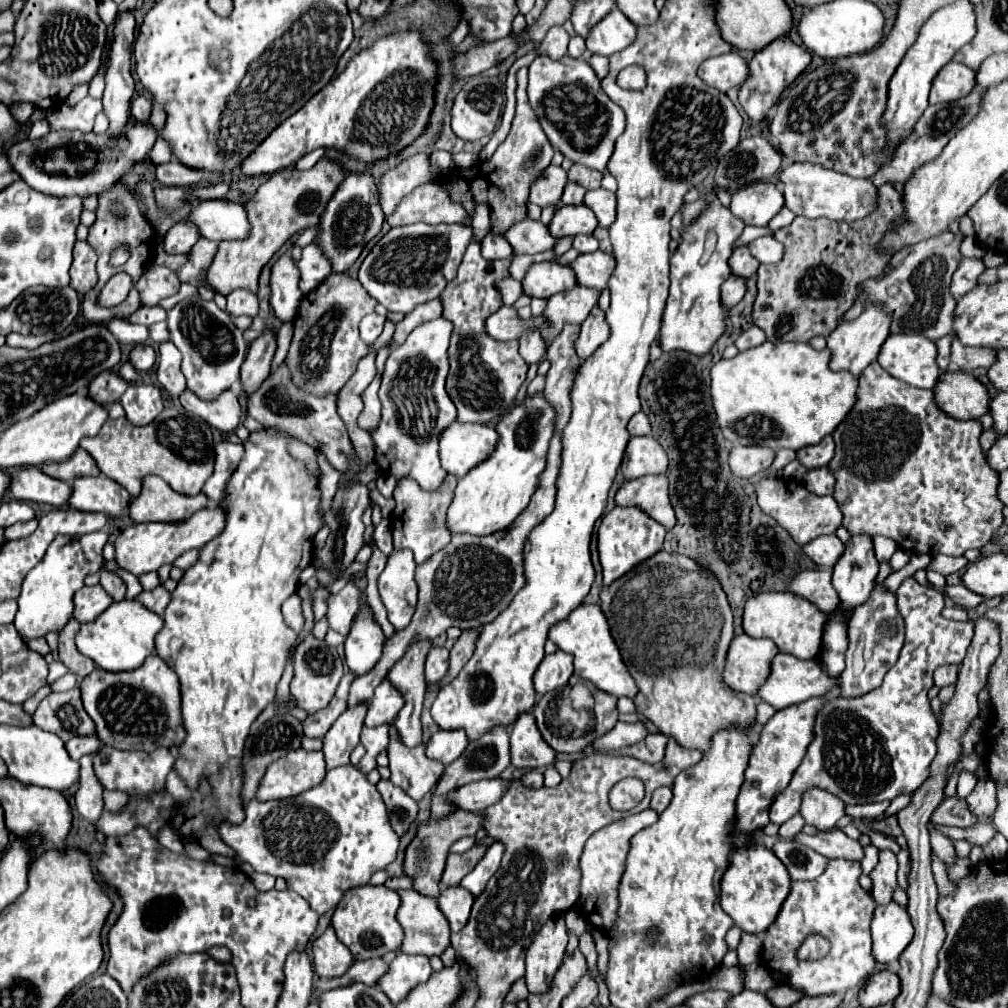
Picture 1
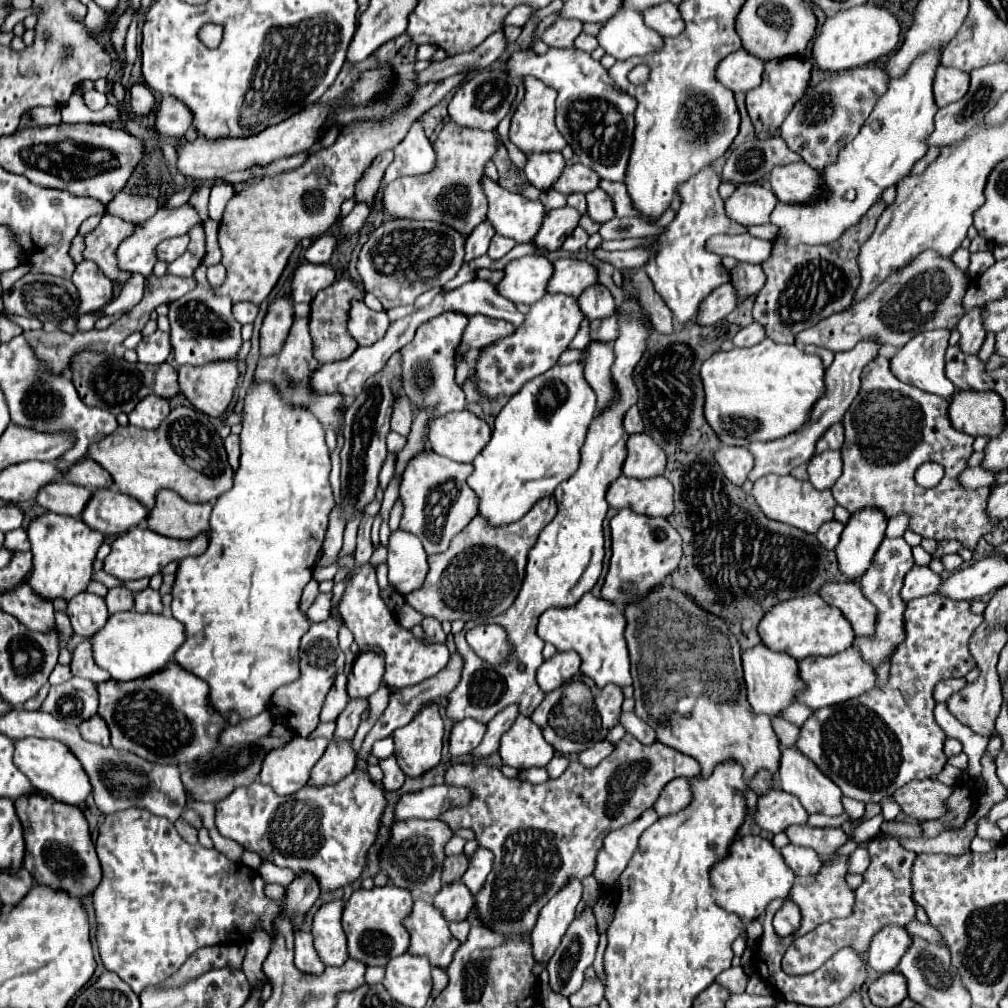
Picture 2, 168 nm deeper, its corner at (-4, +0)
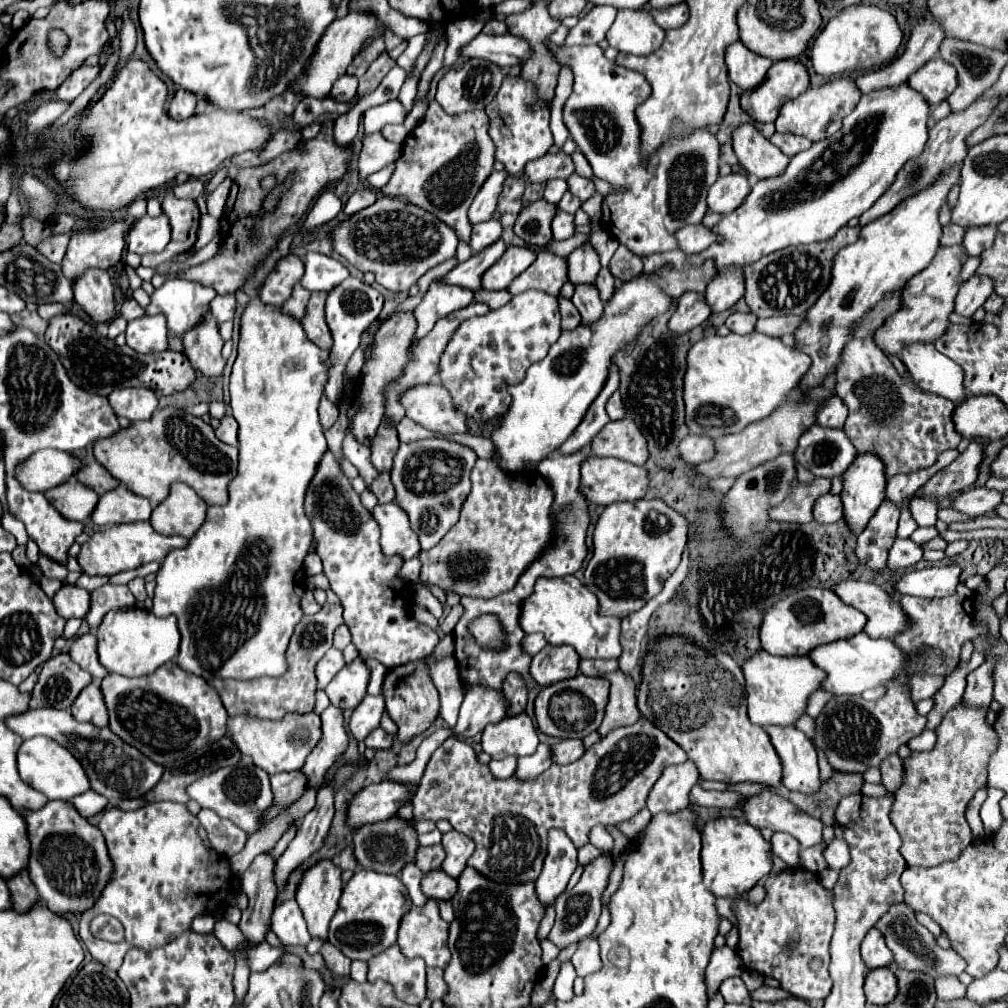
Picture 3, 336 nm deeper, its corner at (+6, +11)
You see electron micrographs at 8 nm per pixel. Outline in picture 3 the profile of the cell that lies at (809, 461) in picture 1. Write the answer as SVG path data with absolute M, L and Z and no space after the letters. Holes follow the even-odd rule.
M832 393L816 411L816 423L822 427L844 427L844 421L848 417L848 407L844 401Z

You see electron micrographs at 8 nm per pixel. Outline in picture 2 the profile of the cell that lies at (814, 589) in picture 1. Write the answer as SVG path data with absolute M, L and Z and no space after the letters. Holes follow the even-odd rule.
M830 582L818 590L826 604L838 608L850 620L856 636L872 636L876 622L876 608L862 596L854 582Z

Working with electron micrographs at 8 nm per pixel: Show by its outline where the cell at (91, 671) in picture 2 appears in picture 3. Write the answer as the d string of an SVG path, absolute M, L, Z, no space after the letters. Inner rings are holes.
M88 633L88 635L74 639L74 643L70 647L70 655L72 655L72 661L78 663L84 671L88 671L96 681L100 681L100 679L104 679L104 675L108 675L108 671L100 665L98 655L96 655L96 635Z

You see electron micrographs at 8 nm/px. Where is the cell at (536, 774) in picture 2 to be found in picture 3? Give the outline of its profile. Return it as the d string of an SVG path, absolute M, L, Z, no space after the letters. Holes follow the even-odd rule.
M516 757L500 759L500 761L490 761L488 767L490 767L492 775L496 775L496 779L508 779L516 771Z

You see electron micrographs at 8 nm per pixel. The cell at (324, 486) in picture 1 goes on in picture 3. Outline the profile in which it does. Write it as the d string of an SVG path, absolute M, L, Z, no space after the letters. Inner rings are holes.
M323 394L318 408L319 419L323 431L328 430L337 421L339 416L338 411L338 406L329 402L326 395Z

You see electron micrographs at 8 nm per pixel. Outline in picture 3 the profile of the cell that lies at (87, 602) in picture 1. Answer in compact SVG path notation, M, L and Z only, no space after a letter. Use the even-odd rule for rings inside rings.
M66 583L56 591L56 595L52 597L52 603L54 603L60 617L84 619L90 609L90 593L86 589L80 589L80 587Z

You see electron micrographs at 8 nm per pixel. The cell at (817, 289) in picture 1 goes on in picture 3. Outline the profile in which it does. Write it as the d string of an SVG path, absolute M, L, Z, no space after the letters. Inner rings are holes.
M842 227L836 233L836 237L828 239L824 243L788 247L784 251L776 251L772 255L766 255L764 259L744 267L746 305L750 307L750 311L756 317L804 315L828 287L834 255L842 247L854 243L858 239L858 233L860 233L860 227Z

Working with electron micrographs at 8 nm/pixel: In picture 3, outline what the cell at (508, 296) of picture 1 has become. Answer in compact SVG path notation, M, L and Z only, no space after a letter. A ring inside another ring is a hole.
M430 101L424 119L406 137L402 145L402 155L396 159L396 171L390 183L382 189L382 193L386 197L402 197L412 205L430 211L440 221L456 229L458 239L468 243L472 229L472 225L468 223L468 207L476 197L476 191L482 187L484 179L492 173L492 169L494 169L494 143L488 135L488 115L480 109L466 111L460 115L448 115L436 101Z

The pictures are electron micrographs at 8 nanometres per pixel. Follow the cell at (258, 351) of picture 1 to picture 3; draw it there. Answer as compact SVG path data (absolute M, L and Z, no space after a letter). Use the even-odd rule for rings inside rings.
M288 253L286 257L278 259L276 267L266 277L262 291L260 291L260 299L264 303L280 307L284 303L284 299L290 297L294 285L302 279L302 275L304 275L302 259L298 255Z

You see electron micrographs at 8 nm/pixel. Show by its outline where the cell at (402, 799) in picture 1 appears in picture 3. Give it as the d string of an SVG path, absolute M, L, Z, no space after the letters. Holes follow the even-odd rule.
M376 727L376 731L372 731L372 735L368 735L364 739L366 747L374 747L374 749L390 749L392 747L392 735L386 733L382 727Z

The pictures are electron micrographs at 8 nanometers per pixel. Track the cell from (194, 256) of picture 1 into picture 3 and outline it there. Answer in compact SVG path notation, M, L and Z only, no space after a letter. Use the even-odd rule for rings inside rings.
M166 193L164 201L162 201L162 211L170 219L172 239L164 251L144 255L142 257L144 267L158 267L160 263L170 261L176 253L190 251L196 243L196 229L198 229L200 211L192 199L178 199L178 197L174 197L174 193Z

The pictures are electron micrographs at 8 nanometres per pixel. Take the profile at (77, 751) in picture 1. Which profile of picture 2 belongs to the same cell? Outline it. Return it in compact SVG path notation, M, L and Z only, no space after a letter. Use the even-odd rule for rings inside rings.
M94 716L80 724L80 734L88 742L98 742L100 746L110 746L110 732L106 722L100 716Z

